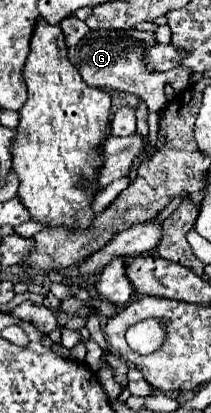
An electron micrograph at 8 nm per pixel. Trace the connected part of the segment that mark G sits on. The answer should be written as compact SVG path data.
M130 29L130 31L90 31L80 45L68 49L68 57L78 67L82 79L86 83L90 83L92 87L132 93L132 95L140 97L142 101L146 101L148 109L158 113L168 101L166 95L164 95L164 87L170 84L173 89L176 89L176 93L180 93L190 83L189 78L193 72L185 66L169 71L150 71L146 67L144 55L156 43L158 41L156 41L154 31L138 31L138 29Z

